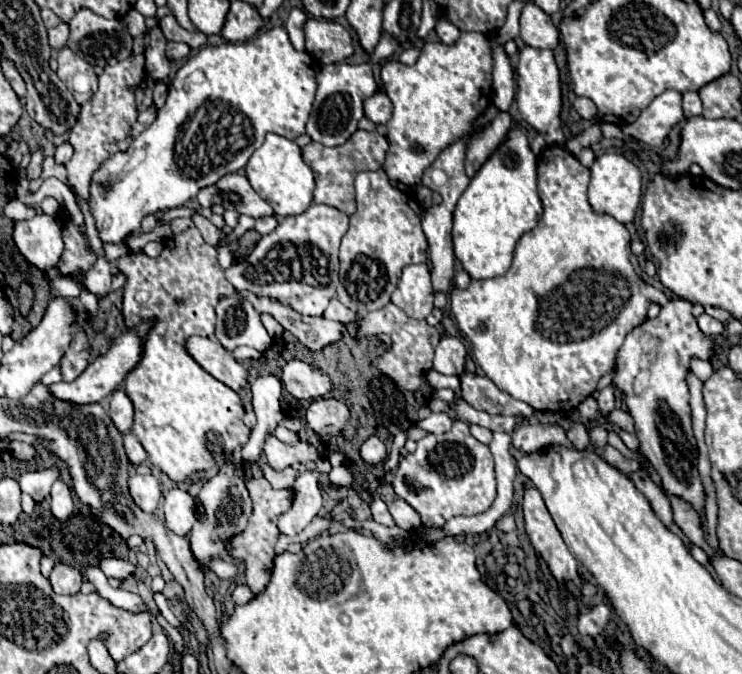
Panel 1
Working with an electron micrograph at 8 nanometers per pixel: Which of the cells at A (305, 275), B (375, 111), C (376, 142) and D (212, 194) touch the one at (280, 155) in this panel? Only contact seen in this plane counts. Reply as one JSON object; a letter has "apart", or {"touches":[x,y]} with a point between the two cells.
{"A":{"touches":[298,214]},"B":"apart","C":{"touches":[312,172]},"D":{"touches":[258,193]}}

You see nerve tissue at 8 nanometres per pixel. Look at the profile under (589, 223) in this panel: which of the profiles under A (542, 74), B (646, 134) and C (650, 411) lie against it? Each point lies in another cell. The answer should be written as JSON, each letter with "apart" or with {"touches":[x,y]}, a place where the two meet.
{"A":{"touches":[555,144]},"B":"apart","C":{"touches":[625,338]}}

